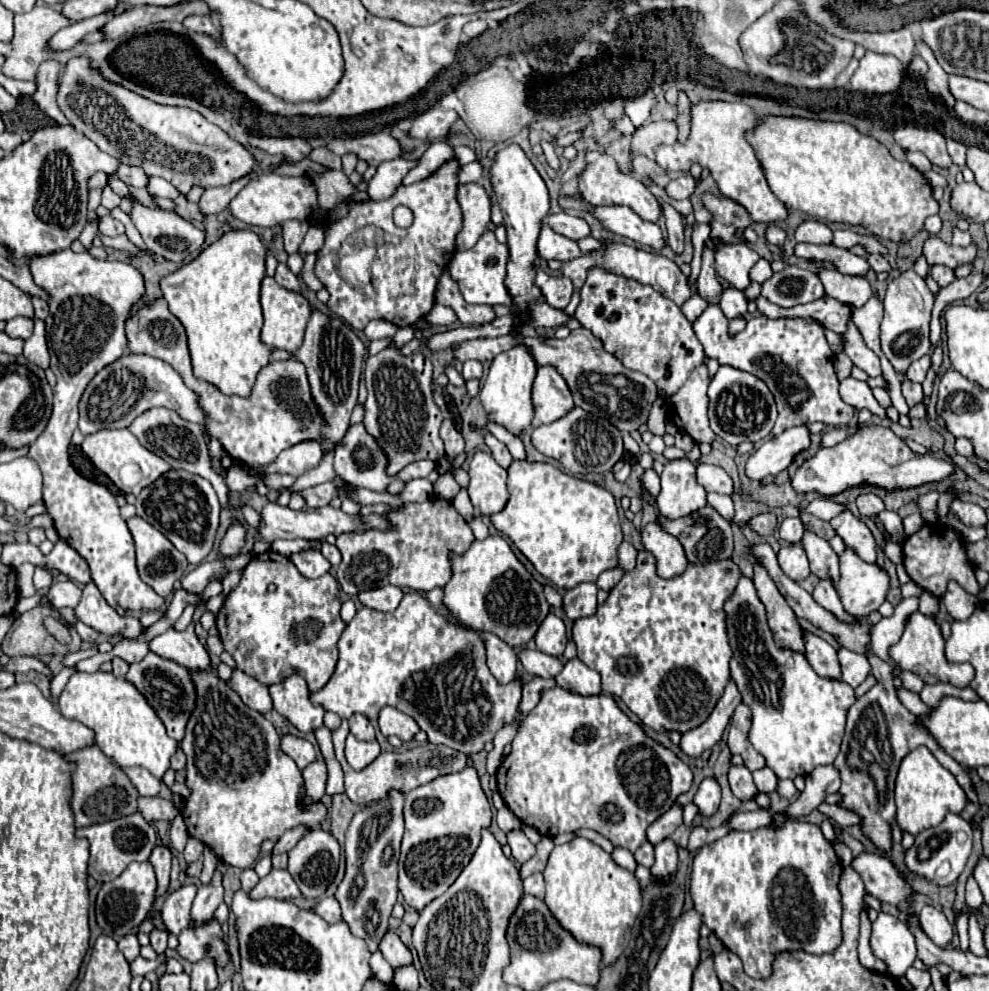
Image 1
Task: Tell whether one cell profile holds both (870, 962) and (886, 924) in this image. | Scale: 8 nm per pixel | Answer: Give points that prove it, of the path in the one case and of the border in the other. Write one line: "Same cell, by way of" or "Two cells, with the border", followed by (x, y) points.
Two cells, with the border (872, 922), (873, 925), (870, 941), (871, 949), (873, 950), (875, 957), (882, 959), (887, 964), (887, 972)

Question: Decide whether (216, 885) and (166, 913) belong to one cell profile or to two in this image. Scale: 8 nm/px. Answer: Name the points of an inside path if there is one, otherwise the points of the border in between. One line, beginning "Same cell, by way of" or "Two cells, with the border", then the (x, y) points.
Two cells, with the border (190, 928), (190, 926), (192, 925), (191, 909), (193, 901), (197, 896), (198, 887)

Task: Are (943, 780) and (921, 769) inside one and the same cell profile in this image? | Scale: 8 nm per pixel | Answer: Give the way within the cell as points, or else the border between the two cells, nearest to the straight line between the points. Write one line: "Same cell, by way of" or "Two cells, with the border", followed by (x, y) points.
Same cell, by way of (928, 779)

